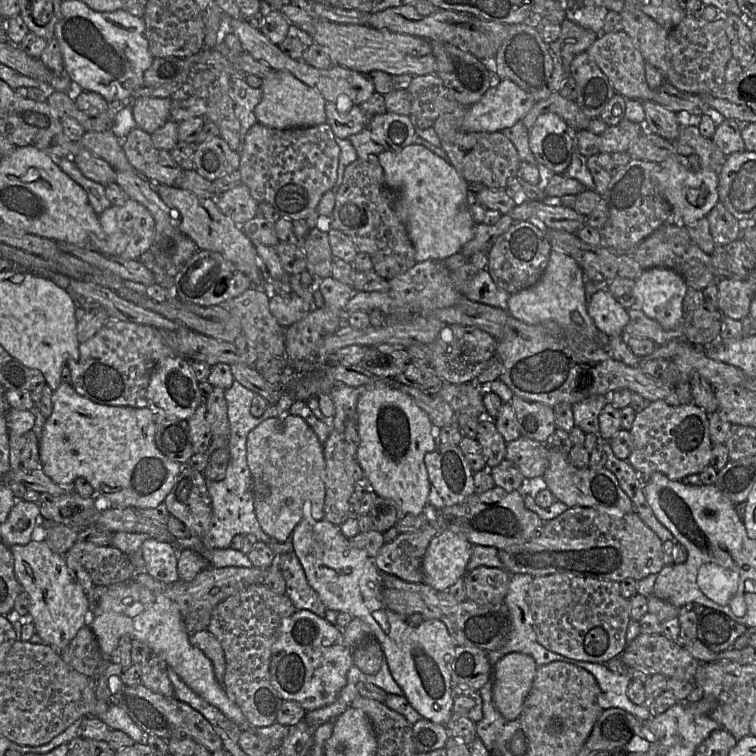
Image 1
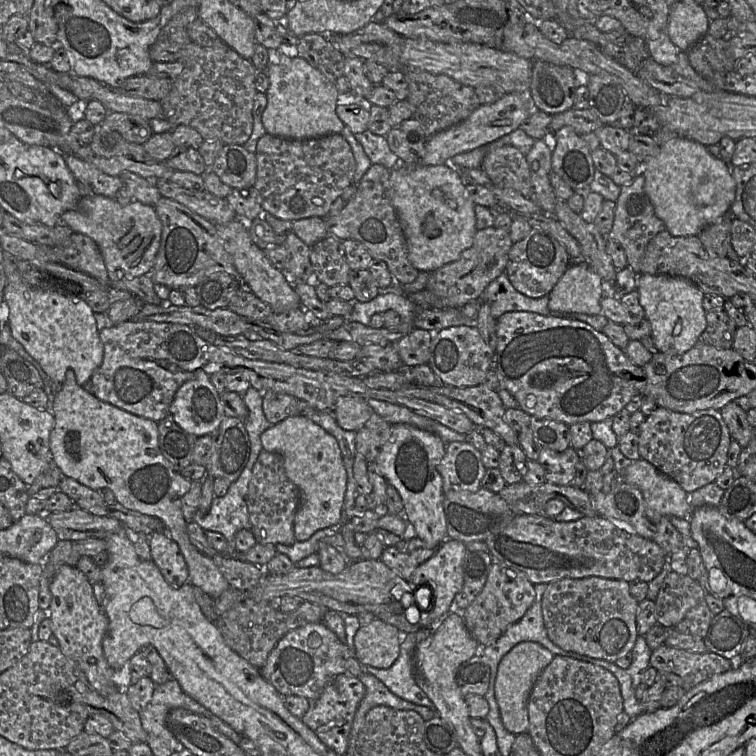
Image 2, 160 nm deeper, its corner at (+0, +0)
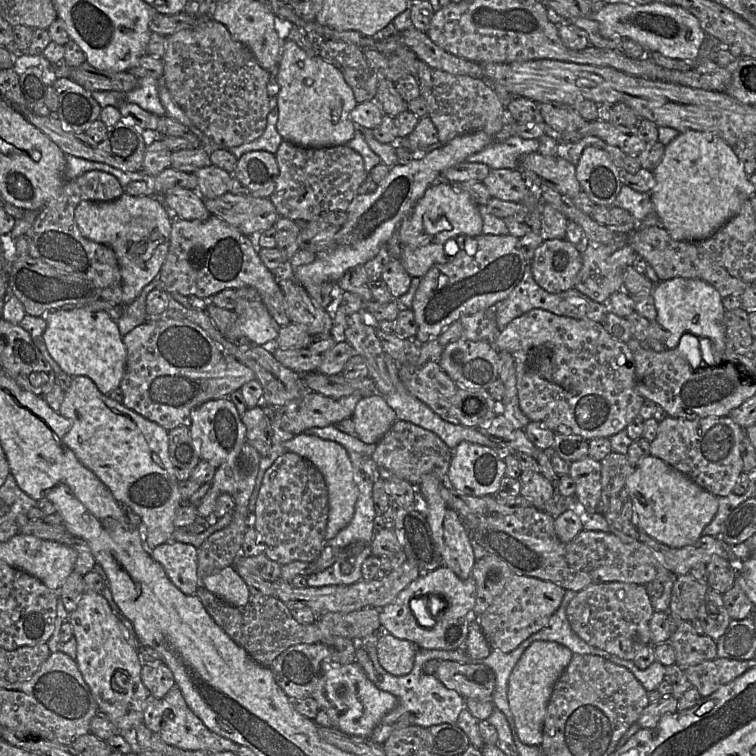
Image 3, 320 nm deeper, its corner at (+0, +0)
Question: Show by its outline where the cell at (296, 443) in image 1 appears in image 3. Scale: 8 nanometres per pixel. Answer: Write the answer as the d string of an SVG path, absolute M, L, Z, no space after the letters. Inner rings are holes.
M300 433L284 442L287 452L293 452L310 461L323 475L329 500L328 522L325 538L330 540L351 521L359 490L347 450L337 442Z

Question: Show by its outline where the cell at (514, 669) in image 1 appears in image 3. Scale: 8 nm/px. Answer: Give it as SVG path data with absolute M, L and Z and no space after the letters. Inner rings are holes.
M534 641L515 664L508 681L508 702L518 739L529 746L540 746L547 705L560 675L573 657L566 646L553 641Z

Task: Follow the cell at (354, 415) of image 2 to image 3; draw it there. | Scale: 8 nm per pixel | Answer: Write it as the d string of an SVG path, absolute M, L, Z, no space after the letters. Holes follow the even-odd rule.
M379 393L363 396L351 419L357 438L366 444L376 444L397 420L396 413Z

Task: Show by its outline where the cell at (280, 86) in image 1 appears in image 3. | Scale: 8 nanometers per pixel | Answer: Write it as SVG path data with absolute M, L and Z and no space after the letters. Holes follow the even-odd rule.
M284 40L275 78L280 86L277 95L278 120L276 127L284 141L301 147L317 148L346 145L353 138L357 126L352 121L350 113L358 102L341 71L334 65L319 56L307 53L295 42Z

